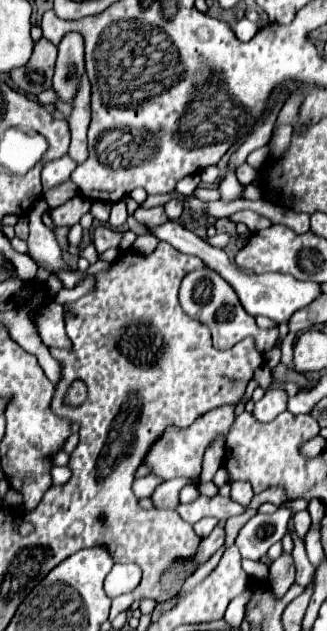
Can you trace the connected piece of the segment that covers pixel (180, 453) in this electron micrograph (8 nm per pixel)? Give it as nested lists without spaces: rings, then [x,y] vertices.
[[[218,407],[212,409],[210,413],[202,415],[198,421],[194,421],[194,425],[190,425],[188,429],[176,429],[170,427],[164,437],[150,449],[148,457],[146,457],[146,465],[152,469],[152,473],[156,477],[162,479],[174,479],[174,477],[198,477],[200,469],[202,469],[202,455],[204,449],[208,447],[208,443],[216,437],[216,435],[226,435],[230,431],[234,423],[234,407]]]

